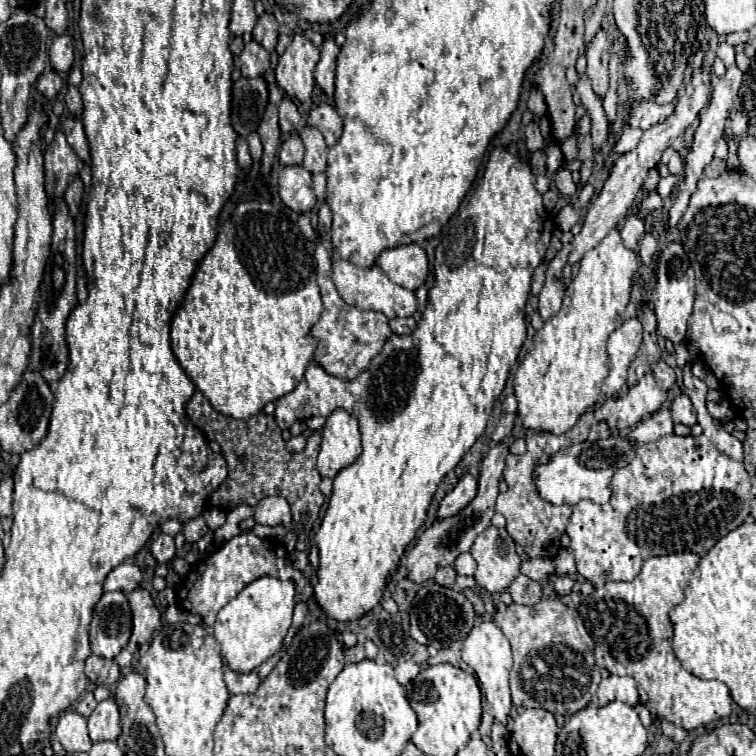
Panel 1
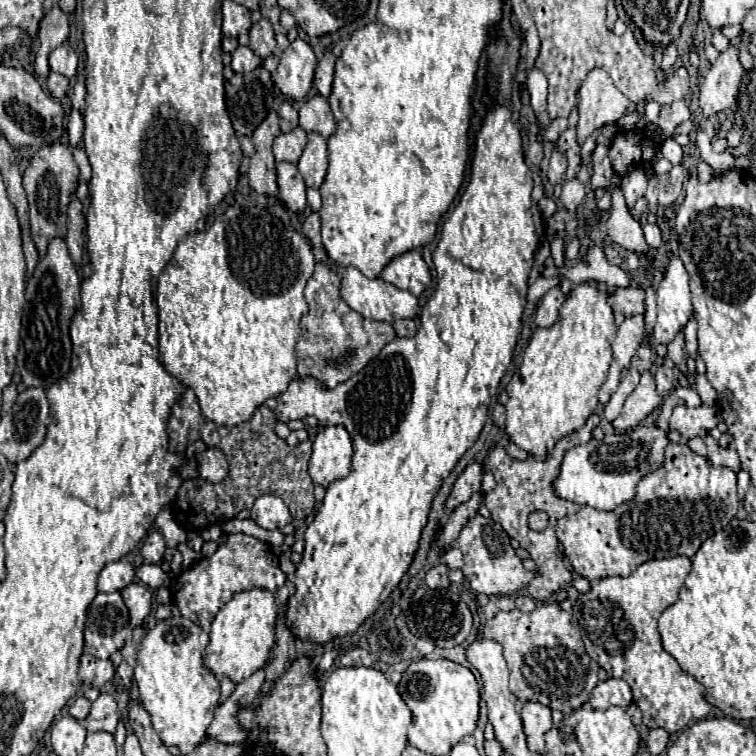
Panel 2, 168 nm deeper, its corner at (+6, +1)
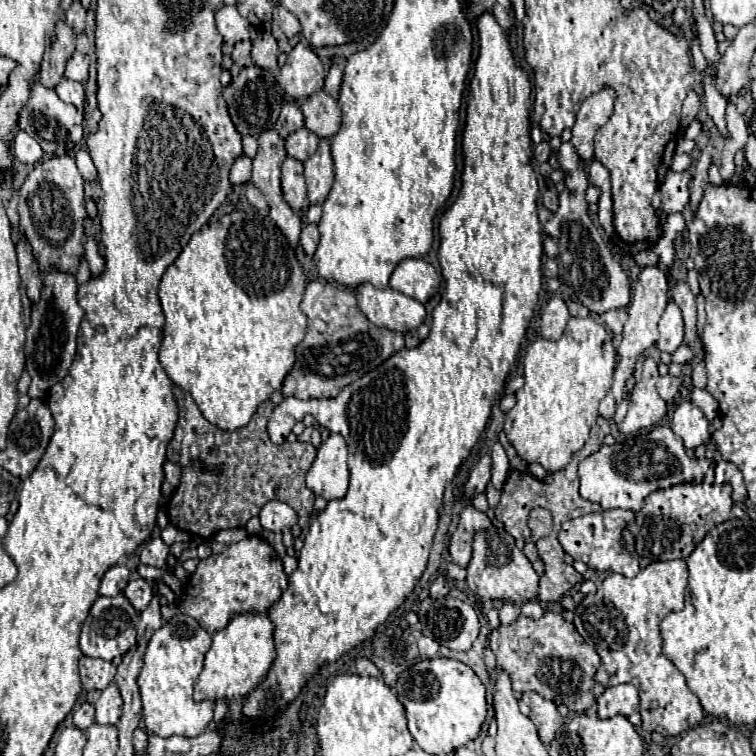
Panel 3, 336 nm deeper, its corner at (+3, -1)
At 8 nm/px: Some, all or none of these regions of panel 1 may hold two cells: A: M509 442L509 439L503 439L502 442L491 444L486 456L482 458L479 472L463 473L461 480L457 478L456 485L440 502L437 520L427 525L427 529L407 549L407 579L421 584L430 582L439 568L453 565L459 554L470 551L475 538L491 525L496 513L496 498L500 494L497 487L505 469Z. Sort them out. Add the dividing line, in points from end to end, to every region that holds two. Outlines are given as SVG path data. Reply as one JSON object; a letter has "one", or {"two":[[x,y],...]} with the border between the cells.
{"A":{"two":[[477,473],[477,491],[472,499],[457,513],[437,520]]}}

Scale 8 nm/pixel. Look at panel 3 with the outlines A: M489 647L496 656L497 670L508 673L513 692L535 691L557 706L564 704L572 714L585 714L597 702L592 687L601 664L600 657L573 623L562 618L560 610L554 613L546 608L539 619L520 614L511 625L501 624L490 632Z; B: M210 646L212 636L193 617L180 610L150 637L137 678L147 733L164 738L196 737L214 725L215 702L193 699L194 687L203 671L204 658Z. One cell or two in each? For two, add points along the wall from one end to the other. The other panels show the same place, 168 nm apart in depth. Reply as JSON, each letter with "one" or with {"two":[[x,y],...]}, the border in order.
{"A":"one","B":"one"}

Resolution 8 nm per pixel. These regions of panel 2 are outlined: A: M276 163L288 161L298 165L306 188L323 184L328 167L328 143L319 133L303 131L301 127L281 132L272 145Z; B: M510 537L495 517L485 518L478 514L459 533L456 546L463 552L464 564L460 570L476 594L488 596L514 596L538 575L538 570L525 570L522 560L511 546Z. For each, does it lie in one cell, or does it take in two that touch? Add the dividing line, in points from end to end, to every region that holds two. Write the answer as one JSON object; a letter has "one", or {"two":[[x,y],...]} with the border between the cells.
{"A":{"two":[[306,132],[303,150],[296,164]]},"B":"one"}

